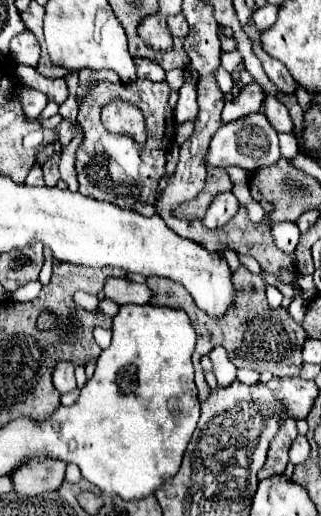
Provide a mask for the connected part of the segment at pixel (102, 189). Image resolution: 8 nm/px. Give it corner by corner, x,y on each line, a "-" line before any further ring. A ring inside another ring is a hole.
100,80
90,90
86,102
80,104
80,110
78,110
78,122
84,128
84,142
76,152
76,172
80,182
80,194
96,200
112,202
120,208
132,208
136,202
146,202
146,204
156,202
160,178
166,174
166,150
174,144
174,136
176,136
176,120
168,104
168,94
170,94
170,88
166,82
156,84
150,80
136,80
130,84
124,84
124,82
112,84
108,80
-
114,96
120,96
142,110
146,118
146,128
148,128
148,140
144,148
140,148
128,136
118,136
102,128
100,112
104,104
114,100

